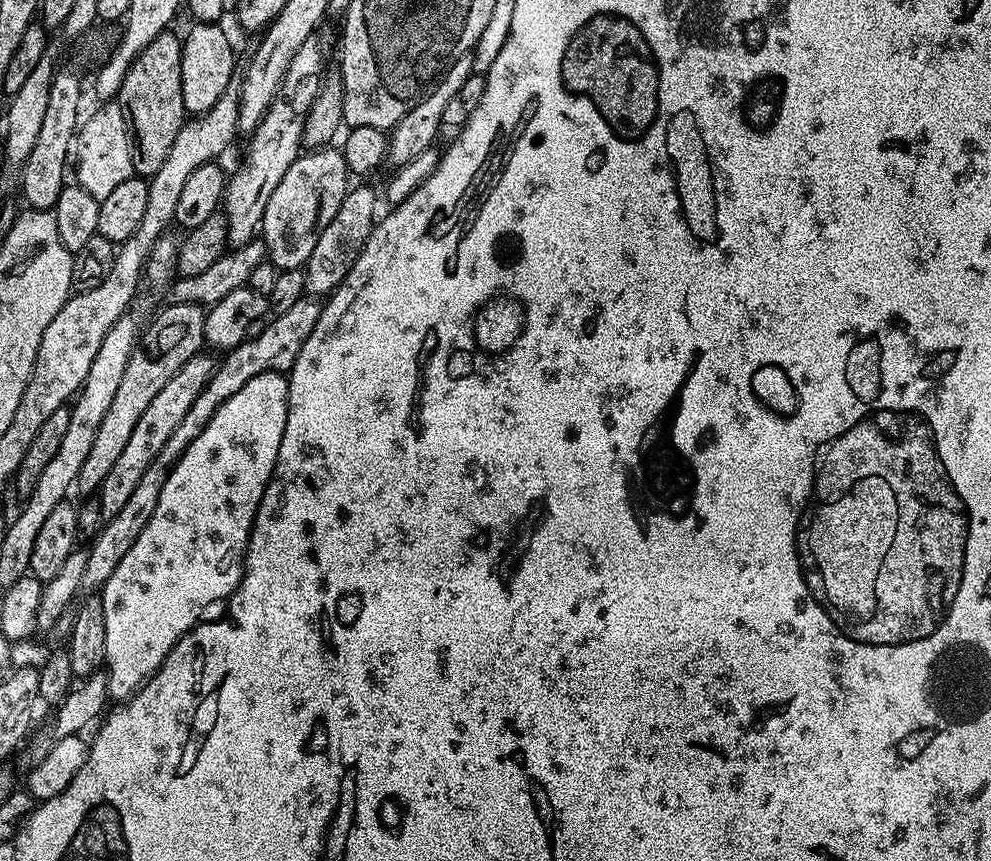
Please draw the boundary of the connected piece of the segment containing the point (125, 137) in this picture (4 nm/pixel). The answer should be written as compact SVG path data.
M116 100L103 101L99 106L101 108L96 109L88 118L86 116L77 129L74 140L74 168L76 164L77 185L83 187L100 203L119 183L128 180L134 174L134 170L133 140L123 108Z

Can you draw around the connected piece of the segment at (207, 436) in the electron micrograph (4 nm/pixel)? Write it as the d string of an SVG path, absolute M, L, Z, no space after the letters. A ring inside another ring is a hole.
M267 372L258 374L238 390L210 418L210 422L190 442L187 450L180 456L179 460L168 470L168 476L162 486L162 494L158 494L158 506L154 506L154 514L150 514L150 522L146 522L146 530L138 534L138 542L130 546L129 552L121 562L118 563L117 569L111 574L108 581L105 582L102 589L100 601L102 602L104 613L106 614L106 673L108 676L108 695L113 701L123 702L129 696L133 696L149 678L160 669L162 662L174 650L174 646L182 639L190 629L195 628L209 615L208 611L216 603L227 601L235 592L244 576L244 553L248 550L248 539L252 533L252 523L258 514L258 506L262 502L262 494L266 486L272 480L272 472L276 468L276 459L278 458L278 446L282 442L282 434L286 430L286 414L288 413L288 378L283 372Z

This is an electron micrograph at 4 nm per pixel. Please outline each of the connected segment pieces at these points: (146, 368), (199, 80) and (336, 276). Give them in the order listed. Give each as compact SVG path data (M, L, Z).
M169 303L141 331L140 339L132 352L130 362L126 362L126 371L122 374L122 382L114 394L114 402L110 402L110 410L106 410L106 418L102 418L102 426L98 426L98 435L94 437L94 446L86 462L82 462L82 470L78 470L78 478L74 485L81 497L88 498L99 489L100 484L110 474L114 462L126 447L126 441L134 431L138 418L142 418L142 410L150 406L158 390L190 362L205 347L204 331L206 330L205 309L199 304Z
M196 22L188 33L183 33L182 50L182 102L188 114L210 110L228 88L233 87L232 75L236 72L236 52L232 40L216 22Z
M349 187L342 198L342 206L338 206L338 214L330 218L330 226L318 234L318 243L310 254L308 263L304 265L304 291L309 296L327 298L336 291L350 274L354 262L358 262L358 254L362 254L362 246L370 238L376 216L376 196L368 188Z

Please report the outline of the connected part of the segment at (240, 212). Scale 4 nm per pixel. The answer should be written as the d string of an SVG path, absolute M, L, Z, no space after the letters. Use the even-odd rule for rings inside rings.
M321 34L306 38L306 42L303 42L291 58L289 68L282 77L265 116L250 133L252 141L248 144L244 165L233 176L231 173L222 201L222 211L228 223L228 243L233 249L241 248L243 244L257 239L260 223L266 214L266 202L270 202L270 194L274 194L278 182L282 182L282 174L286 174L296 157L301 155L310 106L314 106L326 83L324 63L327 60L327 38Z

